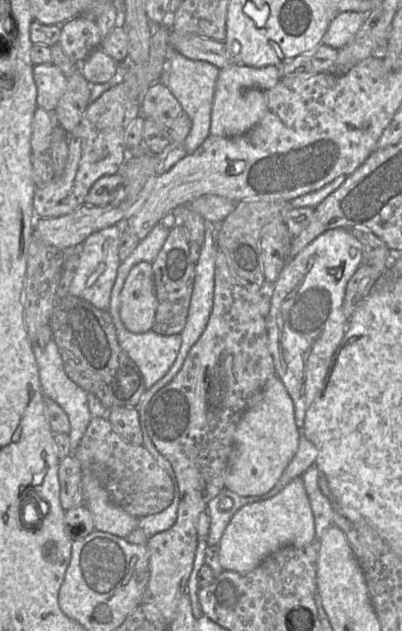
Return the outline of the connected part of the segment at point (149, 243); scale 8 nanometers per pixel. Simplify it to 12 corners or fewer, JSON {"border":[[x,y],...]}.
{"border":[[161,223],[120,264],[109,310],[120,316],[120,293],[131,269],[152,263],[170,229]]}

